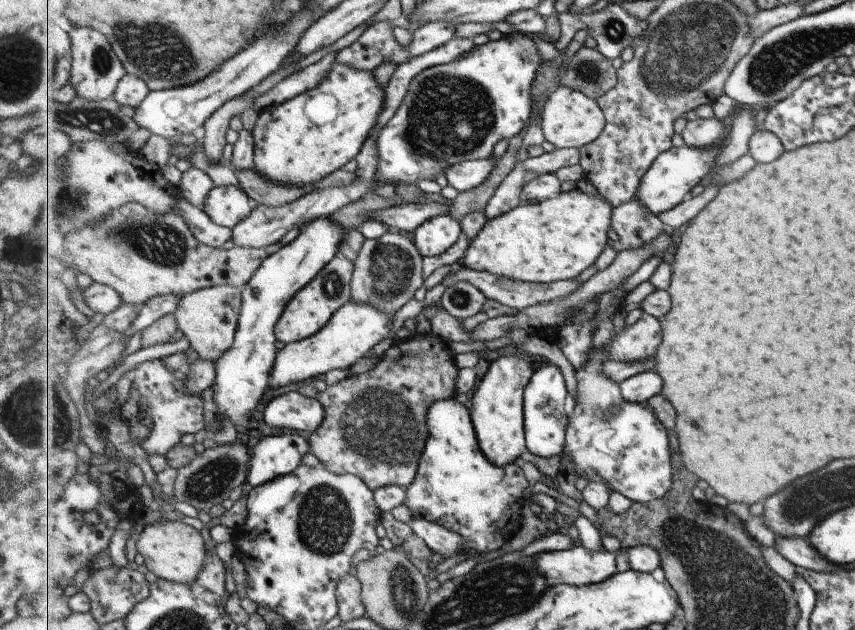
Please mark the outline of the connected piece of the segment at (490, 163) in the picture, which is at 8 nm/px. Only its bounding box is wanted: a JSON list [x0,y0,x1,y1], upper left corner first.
[445,159,499,194]

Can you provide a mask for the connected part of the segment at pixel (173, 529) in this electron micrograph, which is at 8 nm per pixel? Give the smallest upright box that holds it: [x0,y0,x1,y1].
[136,521,207,583]

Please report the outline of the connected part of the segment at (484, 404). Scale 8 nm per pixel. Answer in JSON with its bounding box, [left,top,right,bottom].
[471,352,533,467]

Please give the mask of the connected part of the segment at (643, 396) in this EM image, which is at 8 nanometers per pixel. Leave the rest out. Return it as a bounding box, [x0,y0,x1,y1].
[621,370,665,403]

